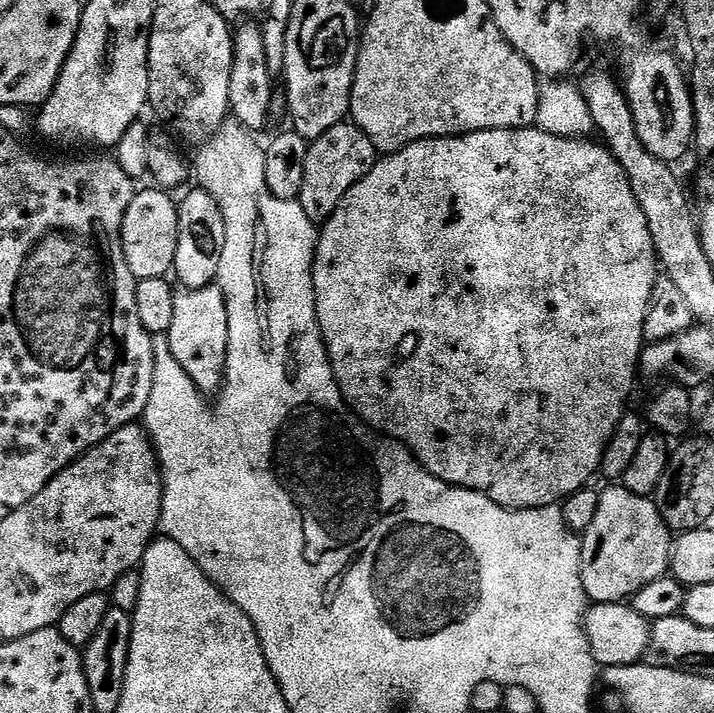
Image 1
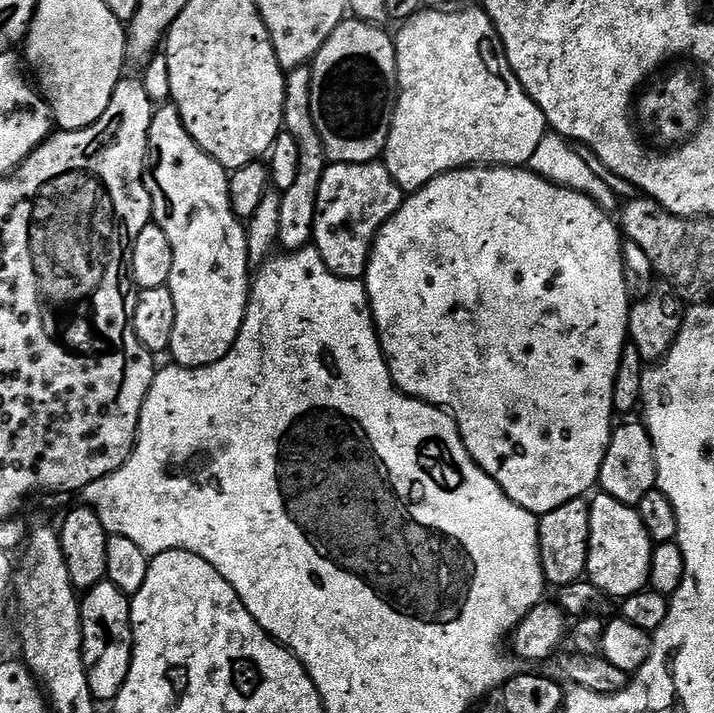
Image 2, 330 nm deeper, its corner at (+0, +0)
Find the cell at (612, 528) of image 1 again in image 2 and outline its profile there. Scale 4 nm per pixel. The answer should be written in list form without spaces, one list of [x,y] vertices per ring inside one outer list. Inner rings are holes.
[[[596,495],[591,497],[588,506],[590,546],[587,579],[595,588],[613,598],[623,598],[645,591],[649,587],[650,562],[654,545],[646,526],[642,526],[639,511],[633,505],[618,502],[618,498],[613,496]]]

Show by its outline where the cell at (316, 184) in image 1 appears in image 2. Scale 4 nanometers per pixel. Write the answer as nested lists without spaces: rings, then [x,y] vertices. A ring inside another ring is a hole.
[[[383,162],[370,164],[329,163],[318,186],[312,244],[331,272],[347,280],[360,280],[368,265],[368,255],[378,230],[389,220],[406,194],[390,178]]]

